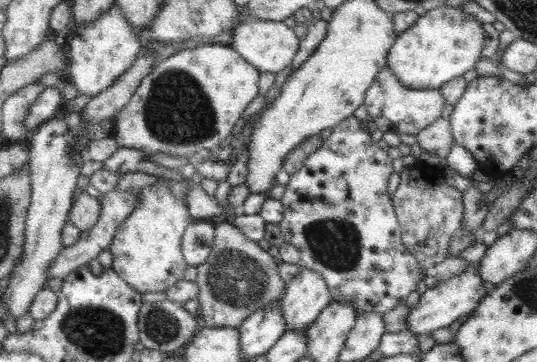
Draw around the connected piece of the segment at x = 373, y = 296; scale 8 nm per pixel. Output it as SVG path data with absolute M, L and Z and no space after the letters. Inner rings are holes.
M353 115L351 118L344 120L338 127L335 127L322 148L307 159L306 166L302 170L299 170L297 174L292 175L291 182L286 187L286 192L281 198L285 205L285 218L280 225L282 226L286 240L301 250L302 266L315 269L327 279L335 301L347 301L355 305L359 311L378 312L379 314L389 312L389 310L393 310L393 308L399 306L401 302L405 302L407 296L417 290L421 274L428 273L426 270L421 270L419 261L415 260L415 256L402 243L402 226L398 223L398 218L395 218L391 196L387 192L387 180L389 180L389 174L393 172L391 162L393 160L389 158L389 154L377 154L377 148L373 146L373 140L371 140L369 132L361 128L359 118Z

